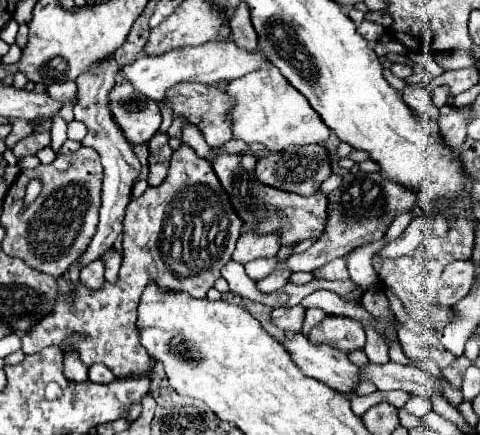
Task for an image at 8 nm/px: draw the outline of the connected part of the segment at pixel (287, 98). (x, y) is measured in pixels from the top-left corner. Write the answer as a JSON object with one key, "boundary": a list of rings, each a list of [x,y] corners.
{"boundary":[[[259,69],[247,73],[241,79],[235,79],[227,87],[229,95],[235,99],[233,109],[233,139],[243,139],[247,145],[261,143],[271,153],[283,151],[289,145],[311,145],[311,143],[325,143],[331,135],[329,127],[315,115],[313,107],[305,103],[305,97],[299,91],[289,87],[289,81],[275,69]]]}

